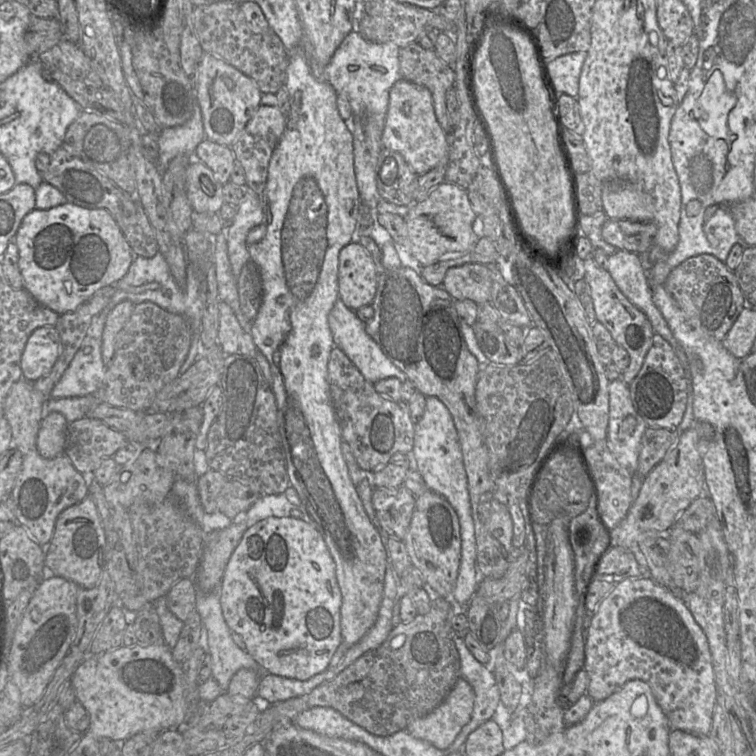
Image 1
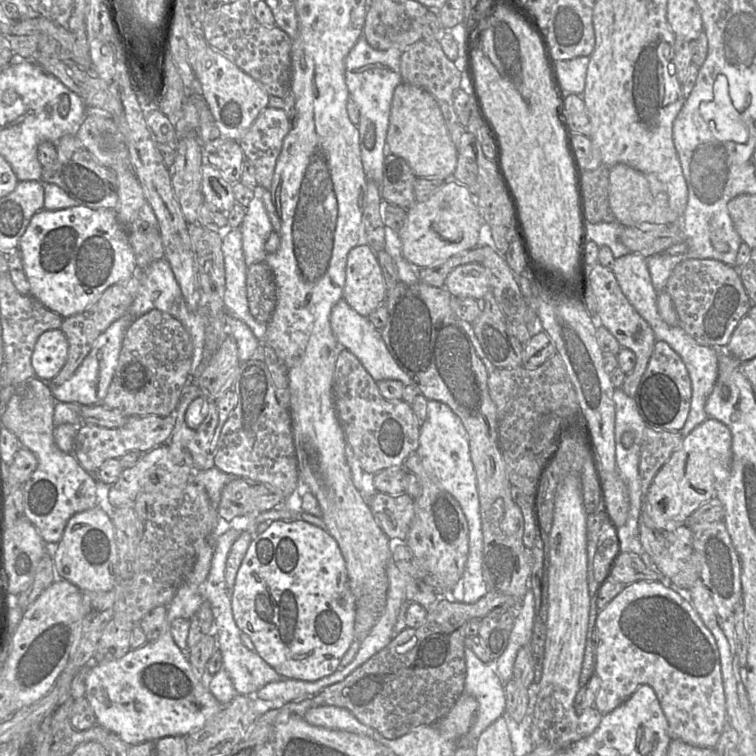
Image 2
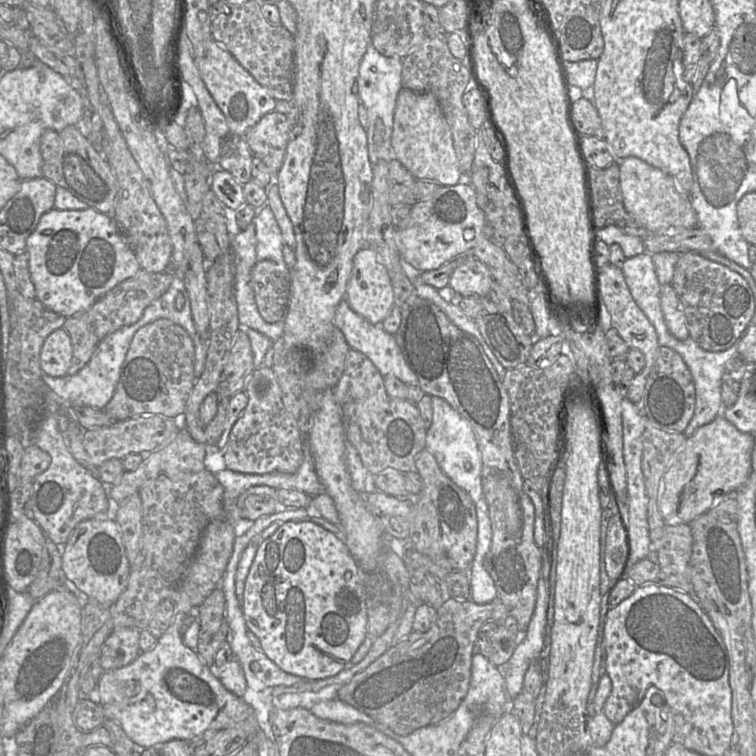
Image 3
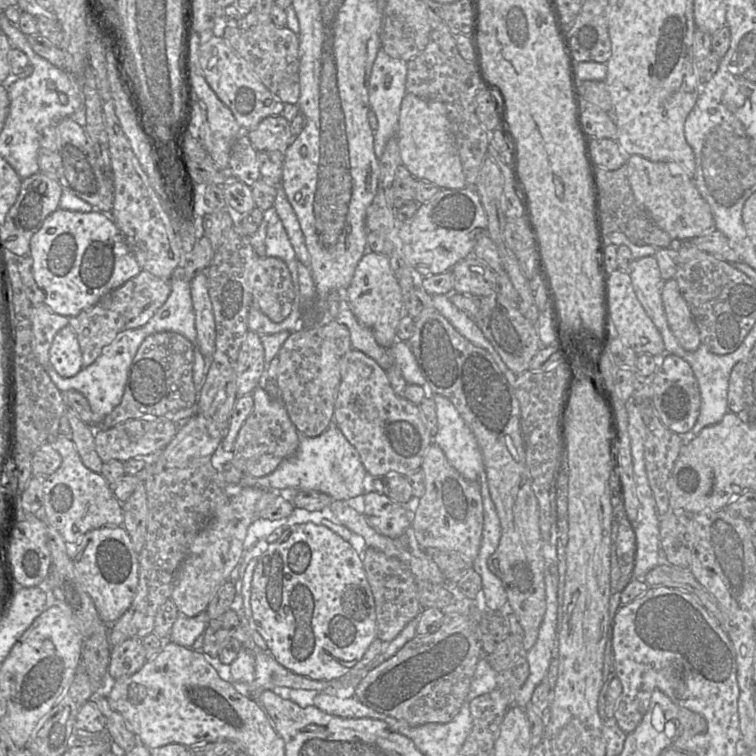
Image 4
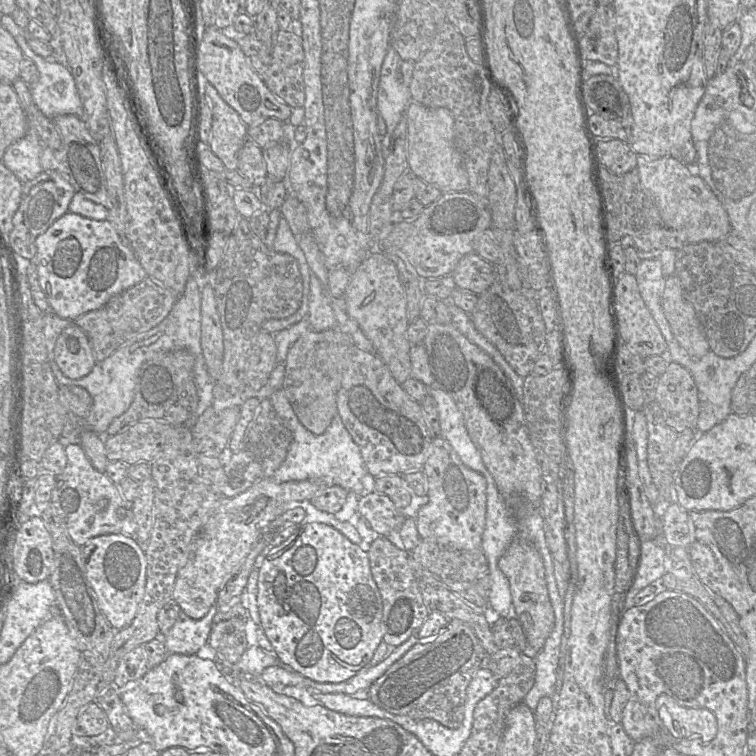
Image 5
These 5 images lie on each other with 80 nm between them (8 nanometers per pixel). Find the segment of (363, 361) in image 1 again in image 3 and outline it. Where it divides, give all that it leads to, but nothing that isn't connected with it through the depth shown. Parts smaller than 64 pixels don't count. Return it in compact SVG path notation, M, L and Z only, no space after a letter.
M341 300L337 305L333 325L343 333L349 347L363 353L383 377L393 375L406 385L418 385L417 376L406 363L394 335L383 330L381 325L374 325L357 314L346 300Z

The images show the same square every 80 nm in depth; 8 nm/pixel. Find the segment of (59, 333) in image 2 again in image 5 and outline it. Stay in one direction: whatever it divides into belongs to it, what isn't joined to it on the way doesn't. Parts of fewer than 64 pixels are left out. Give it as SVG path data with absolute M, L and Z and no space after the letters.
M76 325L65 328L59 335L54 360L61 372L70 379L85 377L97 363L87 335Z

